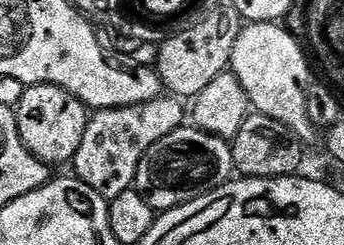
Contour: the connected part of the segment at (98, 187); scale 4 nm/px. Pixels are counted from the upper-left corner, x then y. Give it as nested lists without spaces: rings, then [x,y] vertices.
[[[160,96],[145,104],[129,104],[121,108],[96,110],[88,117],[87,127],[81,136],[81,148],[77,148],[73,159],[74,177],[79,178],[93,192],[108,200],[121,196],[121,192],[132,189],[137,176],[139,162],[169,132],[184,125],[184,103],[175,96]]]

